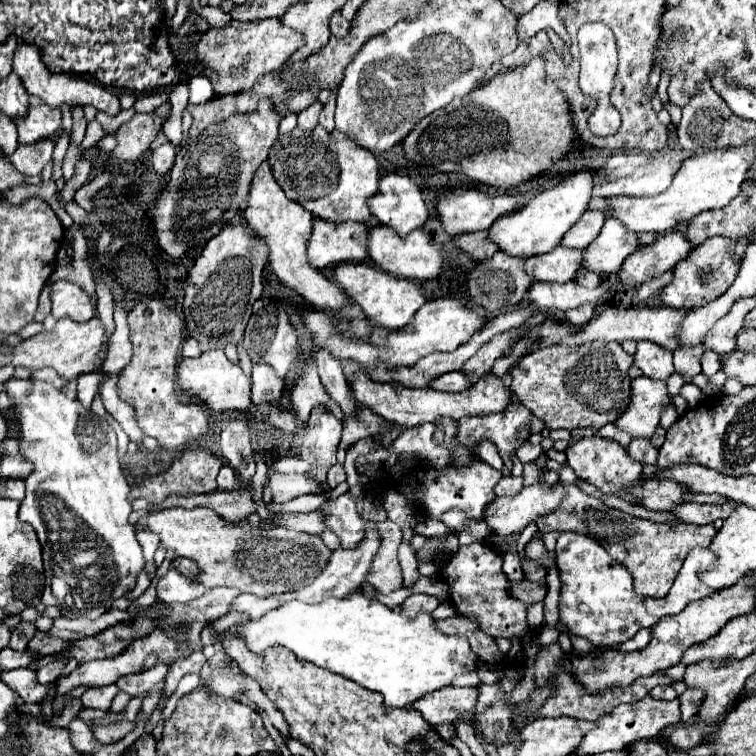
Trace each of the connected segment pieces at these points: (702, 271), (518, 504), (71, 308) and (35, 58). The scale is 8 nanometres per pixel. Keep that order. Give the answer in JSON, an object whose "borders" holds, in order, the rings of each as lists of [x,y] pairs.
{"borders":[[[[713,236],[713,238],[705,240],[699,248],[693,248],[693,252],[691,252],[691,256],[687,256],[687,260],[681,260],[675,266],[671,284],[667,284],[659,294],[661,302],[671,308],[693,308],[693,306],[705,306],[705,304],[717,300],[735,280],[749,244],[751,242],[745,238],[731,240],[725,236]]],[[[541,482],[525,486],[519,494],[509,498],[493,500],[483,514],[483,520],[495,534],[507,536],[521,532],[527,524],[535,522],[539,516],[553,512],[565,496],[565,484],[555,482],[543,486]]],[[[57,280],[51,286],[51,314],[59,320],[71,316],[73,320],[89,320],[97,310],[97,300],[93,300],[79,284],[71,280]]],[[[21,42],[15,50],[15,56],[13,56],[13,72],[21,78],[25,90],[31,94],[31,96],[39,96],[45,104],[51,104],[51,106],[61,106],[63,102],[75,106],[75,104],[81,104],[81,106],[95,106],[97,110],[103,110],[107,112],[109,116],[115,116],[119,112],[119,98],[115,94],[111,94],[109,90],[105,90],[101,84],[95,84],[95,82],[87,82],[85,78],[79,78],[75,74],[65,74],[65,72],[59,72],[59,74],[51,74],[47,70],[47,66],[43,64],[41,56],[39,56],[39,48],[35,44],[27,44],[27,42]]]]}

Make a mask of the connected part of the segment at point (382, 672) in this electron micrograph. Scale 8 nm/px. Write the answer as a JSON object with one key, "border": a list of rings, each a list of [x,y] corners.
{"border":[[[363,594],[343,600],[325,598],[319,604],[293,600],[267,612],[267,616],[231,626],[227,634],[241,638],[255,654],[283,646],[303,662],[345,676],[367,690],[381,692],[387,708],[411,706],[419,696],[451,684],[453,676],[473,670],[477,660],[467,640],[435,630],[431,614],[405,618],[377,600],[367,600]]]}

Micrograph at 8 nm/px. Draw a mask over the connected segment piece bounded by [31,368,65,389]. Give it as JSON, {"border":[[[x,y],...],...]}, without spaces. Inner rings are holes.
{"border":[[[51,368],[38,369],[34,371],[31,375],[32,380],[41,380],[41,381],[51,381],[51,383],[61,389],[65,384],[63,379],[60,377],[56,371]]]}

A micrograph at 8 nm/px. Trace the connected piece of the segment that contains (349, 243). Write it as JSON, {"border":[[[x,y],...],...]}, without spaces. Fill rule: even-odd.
{"border":[[[315,218],[313,236],[309,240],[309,262],[319,270],[333,268],[345,262],[363,262],[369,258],[367,236],[369,230],[365,224],[331,224],[327,220]]]}

